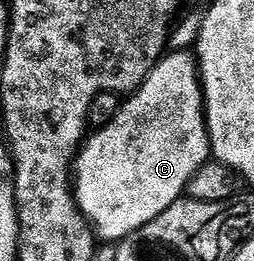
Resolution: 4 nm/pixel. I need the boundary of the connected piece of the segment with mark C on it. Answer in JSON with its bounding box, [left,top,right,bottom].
[73,51,213,243]

